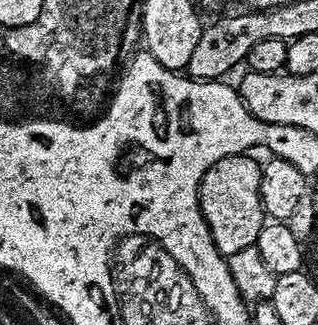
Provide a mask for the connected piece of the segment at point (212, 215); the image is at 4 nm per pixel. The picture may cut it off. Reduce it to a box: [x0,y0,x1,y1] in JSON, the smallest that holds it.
[199,154,266,258]

